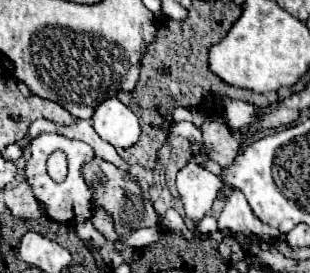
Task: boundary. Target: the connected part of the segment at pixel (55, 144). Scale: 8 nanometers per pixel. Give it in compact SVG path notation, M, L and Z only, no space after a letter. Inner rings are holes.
M42 133L42 135L34 137L28 143L28 147L30 147L30 157L26 159L26 165L24 165L24 181L32 187L36 201L44 205L46 215L60 225L78 225L78 223L88 221L92 217L92 209L94 209L94 191L82 179L82 165L88 163L90 159L94 159L92 147L84 141L68 139L58 133ZM54 151L64 151L66 159L68 159L68 175L60 183L54 181L46 169L46 161Z

